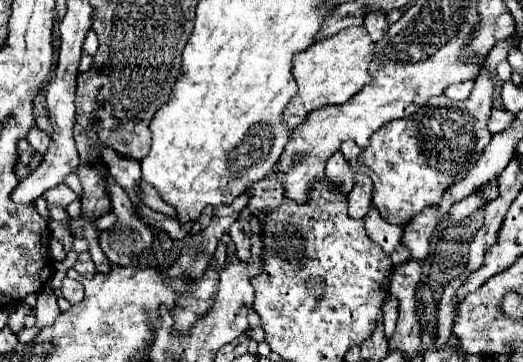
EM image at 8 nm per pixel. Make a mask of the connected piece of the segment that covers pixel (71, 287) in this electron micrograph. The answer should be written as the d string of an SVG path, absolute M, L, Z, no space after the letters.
M66 276L66 278L62 280L62 296L64 296L66 300L70 300L72 304L76 304L76 302L80 302L80 300L84 298L84 288L82 288L82 284L80 284L78 280Z

